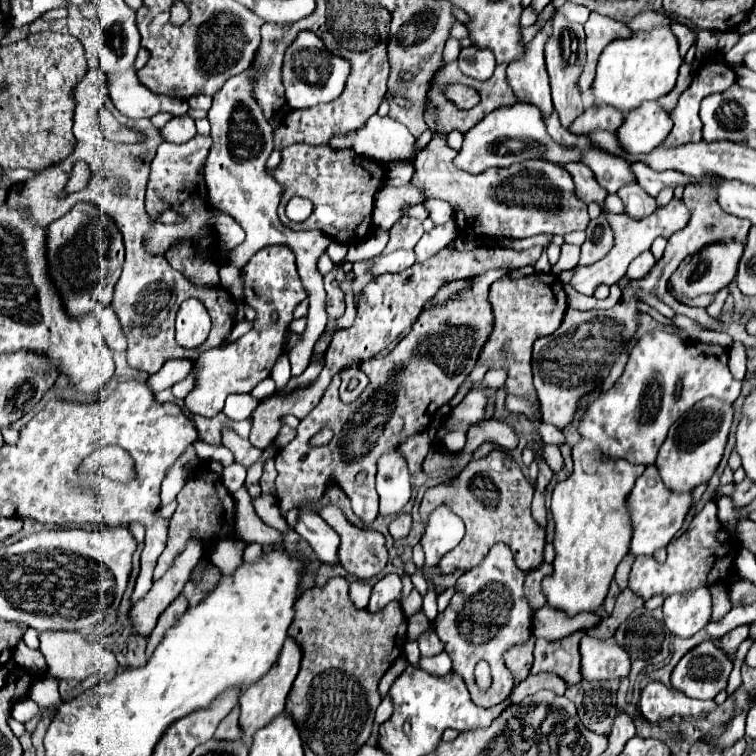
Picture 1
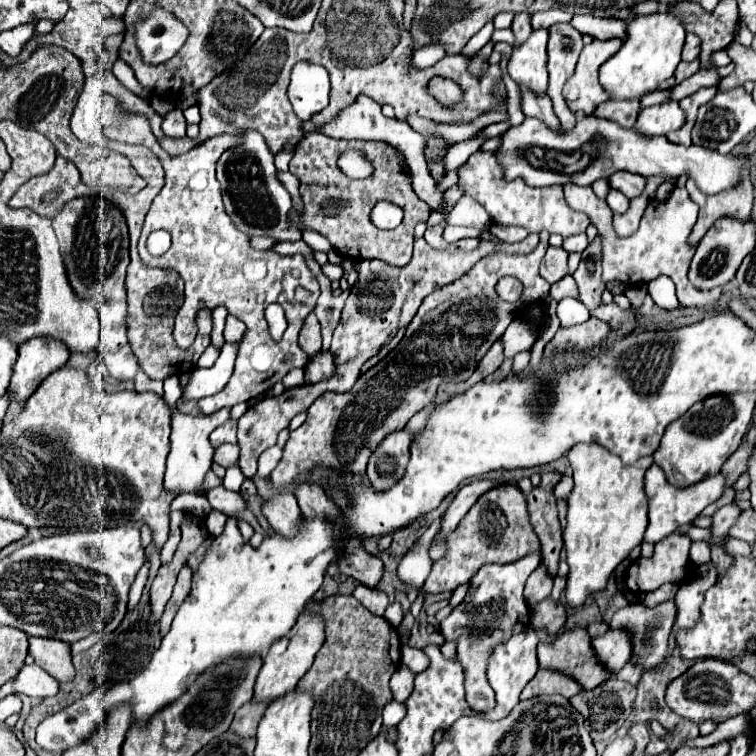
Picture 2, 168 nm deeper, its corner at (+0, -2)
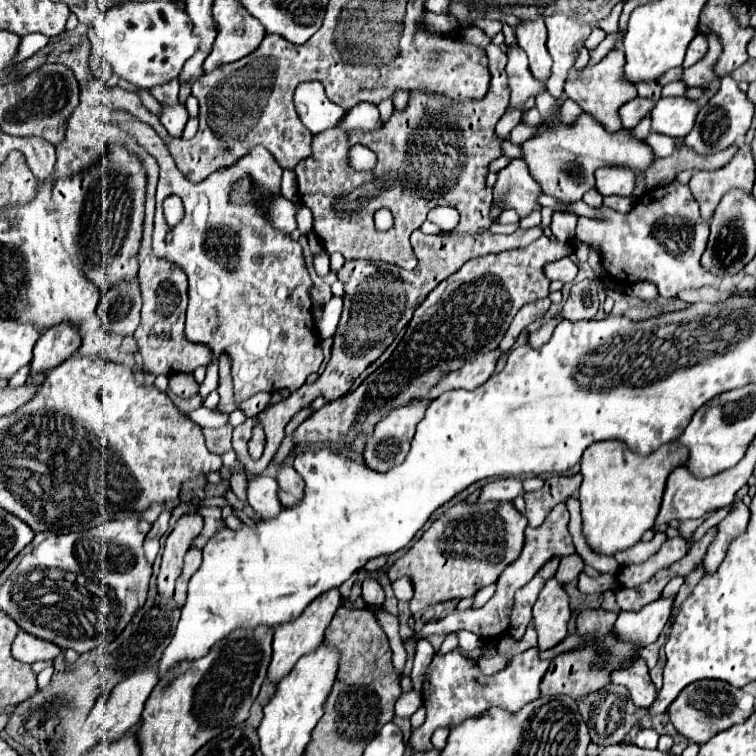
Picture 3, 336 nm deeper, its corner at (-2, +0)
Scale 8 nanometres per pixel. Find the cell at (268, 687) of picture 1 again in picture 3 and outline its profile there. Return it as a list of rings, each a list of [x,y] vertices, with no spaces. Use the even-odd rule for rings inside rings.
[[[331,589],[323,595],[319,595],[297,619],[293,619],[285,625],[279,625],[275,629],[275,633],[273,633],[273,657],[271,657],[271,665],[269,665],[269,671],[267,671],[267,681],[279,683],[285,675],[291,673],[291,669],[295,667],[295,663],[303,655],[313,653],[323,643],[323,633],[329,627],[329,623],[331,623],[339,605],[341,605],[341,593],[337,589]]]

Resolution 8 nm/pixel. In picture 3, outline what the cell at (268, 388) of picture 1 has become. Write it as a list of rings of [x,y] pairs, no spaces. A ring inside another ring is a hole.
[[[199,407],[193,413],[189,413],[189,417],[193,417],[201,427],[223,427],[229,423],[229,413],[219,413],[219,411],[211,411],[207,407]]]

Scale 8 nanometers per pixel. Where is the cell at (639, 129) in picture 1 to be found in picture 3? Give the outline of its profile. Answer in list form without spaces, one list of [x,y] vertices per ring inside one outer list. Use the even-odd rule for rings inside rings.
[[[687,97],[659,99],[651,113],[653,117],[651,129],[655,133],[663,133],[669,137],[685,137],[685,133],[689,133],[689,129],[693,127],[697,109],[699,103]]]

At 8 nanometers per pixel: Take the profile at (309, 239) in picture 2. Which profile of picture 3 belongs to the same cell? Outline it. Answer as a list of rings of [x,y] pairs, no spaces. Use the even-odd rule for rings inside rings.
[[[297,203],[297,227],[301,235],[307,235],[313,231],[313,213],[303,203]]]

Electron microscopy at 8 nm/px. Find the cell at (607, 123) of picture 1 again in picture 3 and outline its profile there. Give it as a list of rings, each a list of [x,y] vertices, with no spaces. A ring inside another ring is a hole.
[[[635,97],[631,101],[627,101],[621,109],[619,109],[619,117],[621,117],[621,123],[623,127],[627,129],[633,129],[653,107],[655,103],[651,99],[643,99],[643,97]]]

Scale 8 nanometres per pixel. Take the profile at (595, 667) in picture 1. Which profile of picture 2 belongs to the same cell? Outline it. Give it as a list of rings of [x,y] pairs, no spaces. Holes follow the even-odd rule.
[[[607,631],[601,637],[595,637],[593,649],[599,661],[615,675],[631,659],[631,635],[627,631]]]

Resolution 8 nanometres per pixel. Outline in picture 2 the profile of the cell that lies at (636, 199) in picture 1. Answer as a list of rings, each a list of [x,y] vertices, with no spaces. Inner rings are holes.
[[[615,189],[609,191],[609,195],[607,195],[605,201],[607,201],[607,205],[611,207],[613,213],[625,213],[625,211],[629,209],[629,201],[627,201],[627,197],[625,197],[623,193],[615,191]]]

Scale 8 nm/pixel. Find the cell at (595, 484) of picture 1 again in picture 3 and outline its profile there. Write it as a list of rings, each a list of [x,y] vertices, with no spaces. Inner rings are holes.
[[[621,441],[589,445],[581,457],[583,483],[579,487],[583,535],[589,547],[599,555],[615,555],[639,543],[659,513],[665,477],[683,465],[685,457],[685,449],[673,443],[661,445],[651,455],[637,455]]]

